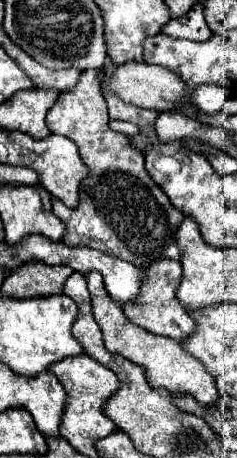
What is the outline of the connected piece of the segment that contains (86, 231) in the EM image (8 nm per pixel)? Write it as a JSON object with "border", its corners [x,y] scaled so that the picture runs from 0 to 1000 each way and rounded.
{"border":[[[409,153],[342,157],[325,188],[291,201],[249,205],[232,231],[198,245],[190,266],[224,293],[283,297],[325,314],[333,341],[376,371],[376,384],[333,406],[333,445],[316,454],[283,454],[249,432],[215,432],[224,467],[241,476],[257,476],[274,489],[274,515],[257,520],[257,528],[274,528],[291,537],[401,541],[418,550],[519,563],[519,568],[536,568],[570,581],[603,581],[603,585],[679,563],[755,568],[764,555],[738,533],[738,502],[755,498],[772,467],[713,441],[696,419],[646,397],[646,389],[612,371],[612,336],[595,328],[570,328],[544,297],[477,288],[451,275],[451,223],[435,214],[418,179],[409,179]]]}

